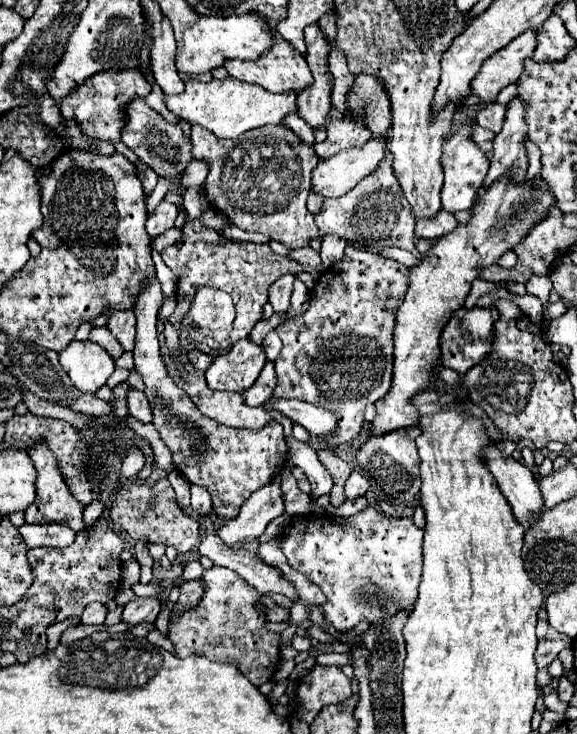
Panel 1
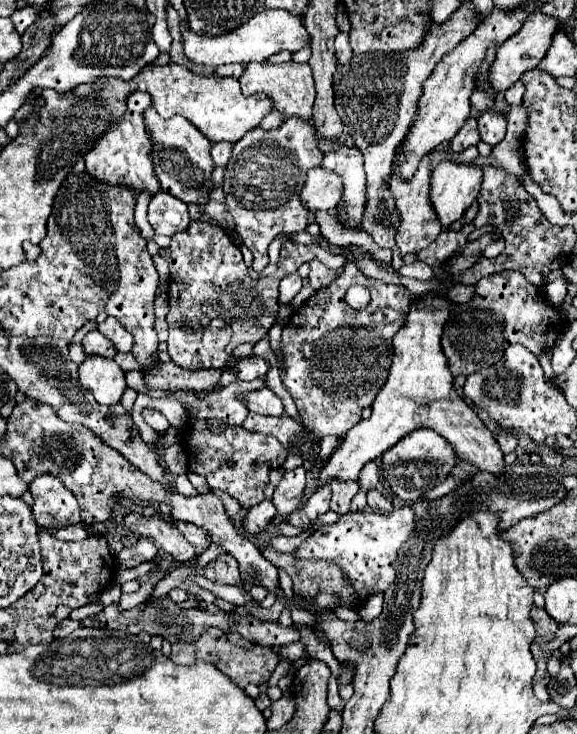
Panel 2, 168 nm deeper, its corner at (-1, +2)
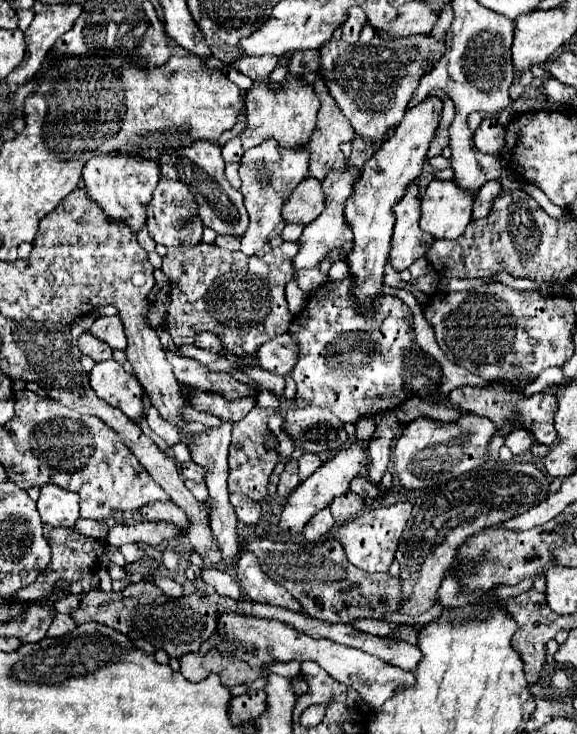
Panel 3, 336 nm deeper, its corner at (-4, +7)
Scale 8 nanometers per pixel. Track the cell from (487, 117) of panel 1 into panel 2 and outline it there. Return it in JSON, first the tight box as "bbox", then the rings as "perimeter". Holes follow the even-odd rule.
{"bbox":[478,110,506,146],"perimeter":[[[490,110],[490,112],[484,112],[480,118],[478,118],[478,132],[480,132],[480,140],[486,142],[488,146],[496,146],[504,140],[504,134],[506,134],[506,120]]]}

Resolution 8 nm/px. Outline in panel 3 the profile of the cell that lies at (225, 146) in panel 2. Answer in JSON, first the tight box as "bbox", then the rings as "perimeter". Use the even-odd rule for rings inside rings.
{"bbox":[239,75,321,151],"perimeter":[[[287,75],[281,83],[275,83],[271,79],[253,81],[253,85],[245,91],[245,105],[249,113],[249,125],[239,133],[239,139],[243,143],[243,149],[247,151],[267,137],[273,137],[283,147],[307,145],[315,129],[315,115],[321,103],[315,95],[313,83],[307,83],[301,75]],[[271,85],[277,85],[277,89],[273,89]]]}

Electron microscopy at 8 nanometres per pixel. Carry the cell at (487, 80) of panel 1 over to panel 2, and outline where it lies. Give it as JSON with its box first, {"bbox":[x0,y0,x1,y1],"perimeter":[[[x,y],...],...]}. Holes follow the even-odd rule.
{"bbox":[490,10,560,92],"perimeter":[[[534,10],[524,20],[522,28],[512,38],[508,38],[506,42],[500,44],[496,60],[494,60],[494,66],[490,68],[490,82],[494,84],[494,90],[498,90],[498,92],[508,90],[514,82],[520,80],[520,76],[526,70],[536,68],[540,64],[540,60],[546,56],[546,52],[548,52],[548,48],[552,44],[552,36],[558,32],[558,28],[560,28],[560,20],[556,20],[552,16],[546,16],[540,10]]]}

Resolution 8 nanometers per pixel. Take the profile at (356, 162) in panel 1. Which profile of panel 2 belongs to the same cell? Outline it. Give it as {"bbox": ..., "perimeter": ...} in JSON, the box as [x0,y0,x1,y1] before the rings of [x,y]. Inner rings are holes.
{"bbox":[300,166,340,214],"perimeter":[[[320,166],[308,170],[308,178],[300,192],[300,200],[312,214],[318,210],[336,208],[340,200],[340,178],[336,178],[336,174]]]}

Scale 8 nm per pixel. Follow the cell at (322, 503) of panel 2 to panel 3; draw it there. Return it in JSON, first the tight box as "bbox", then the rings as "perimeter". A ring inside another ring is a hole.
{"bbox":[303,507,335,541],"perimeter":[[[323,507],[321,513],[315,513],[315,517],[311,517],[311,521],[305,525],[303,535],[307,541],[319,541],[321,537],[329,535],[333,525],[335,525],[335,521],[331,517],[331,509]]]}

